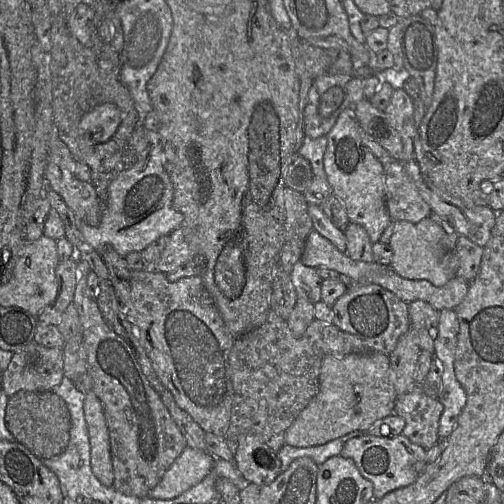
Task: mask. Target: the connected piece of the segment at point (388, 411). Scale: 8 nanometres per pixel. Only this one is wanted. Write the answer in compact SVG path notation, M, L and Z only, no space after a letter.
M377 351L328 355L322 361L319 391L286 430L285 444L294 447L318 446L354 431L365 432L378 420L394 413L397 396L389 355Z

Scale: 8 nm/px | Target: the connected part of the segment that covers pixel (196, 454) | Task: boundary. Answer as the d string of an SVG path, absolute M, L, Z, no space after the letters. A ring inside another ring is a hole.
M186 447L166 471L150 497L174 499L202 482L214 467L215 458L208 451Z

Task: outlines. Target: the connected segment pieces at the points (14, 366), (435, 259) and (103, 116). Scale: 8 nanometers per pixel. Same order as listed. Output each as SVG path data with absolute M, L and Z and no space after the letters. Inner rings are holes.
M32 340L22 350L13 354L8 367L2 372L1 389L10 397L19 391L53 391L64 378L63 350L45 347Z
M427 217L418 223L408 221L395 222L394 232L389 245L393 256L390 266L401 277L407 279L427 280L435 286L444 286L457 275L448 275L442 267L441 259L446 252L446 232L442 226Z
M104 103L86 113L80 122L80 129L86 138L94 143L109 141L121 123L121 112L113 103Z

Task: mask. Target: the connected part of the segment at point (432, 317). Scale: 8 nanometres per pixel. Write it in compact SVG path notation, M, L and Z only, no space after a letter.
M415 300L409 303L409 314L421 350L434 353L439 311L424 300Z

